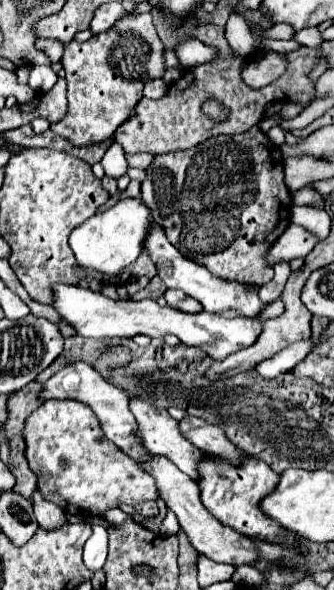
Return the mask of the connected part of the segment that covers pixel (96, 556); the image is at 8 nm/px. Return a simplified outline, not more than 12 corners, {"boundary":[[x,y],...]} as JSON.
{"boundary":[[93,524],[83,560],[91,572],[107,558],[107,530]]}

